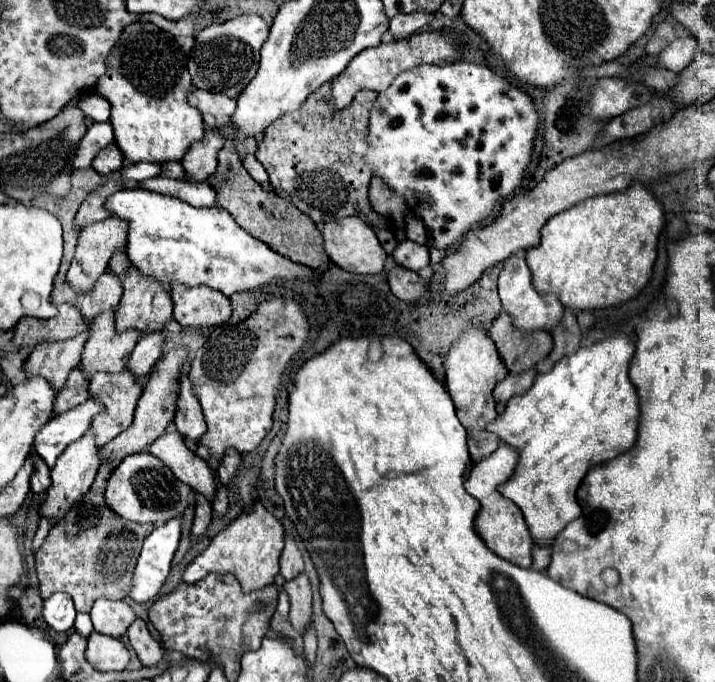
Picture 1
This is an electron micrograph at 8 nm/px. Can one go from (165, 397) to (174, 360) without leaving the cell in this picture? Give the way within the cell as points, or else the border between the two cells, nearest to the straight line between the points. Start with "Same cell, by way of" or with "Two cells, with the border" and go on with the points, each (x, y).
Same cell, by way of (167, 379)

